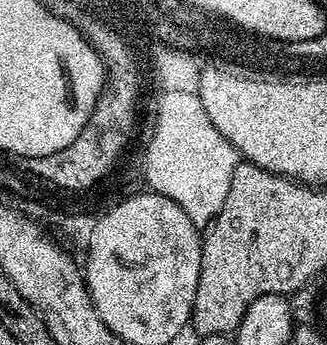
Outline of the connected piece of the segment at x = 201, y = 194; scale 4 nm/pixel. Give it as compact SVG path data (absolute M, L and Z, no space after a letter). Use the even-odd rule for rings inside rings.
M171 94L171 98L163 102L163 122L159 123L159 136L155 138L150 162L143 174L151 179L156 194L160 194L166 201L176 202L195 226L206 228L217 212L221 212L225 196L229 196L229 184L233 180L236 161L236 150L231 147L229 140L225 140L225 136L221 136L221 132L217 132L201 102L187 98L187 94Z

